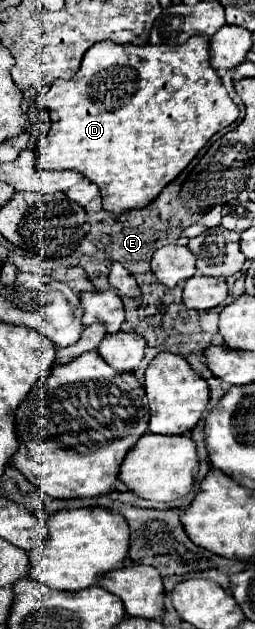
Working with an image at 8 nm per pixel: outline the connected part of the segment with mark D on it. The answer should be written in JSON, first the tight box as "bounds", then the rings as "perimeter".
{"bounds":[36,35,238,213],"perimeter":[[[200,35],[176,47],[96,43],[86,51],[80,71],[68,81],[54,81],[50,91],[36,99],[36,107],[38,111],[46,111],[52,121],[48,133],[36,145],[38,167],[42,171],[78,171],[98,185],[102,207],[112,213],[150,205],[188,167],[214,133],[238,119],[236,103],[222,87],[218,73],[210,67],[208,39]]]}

